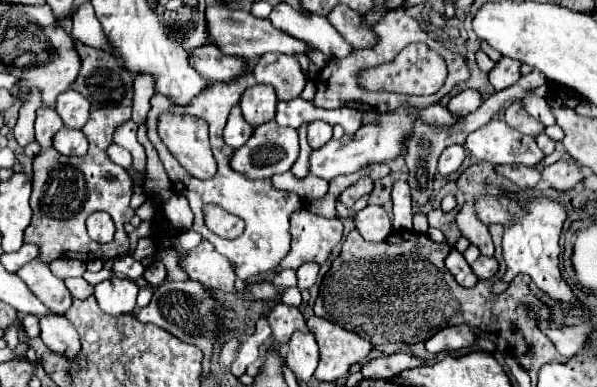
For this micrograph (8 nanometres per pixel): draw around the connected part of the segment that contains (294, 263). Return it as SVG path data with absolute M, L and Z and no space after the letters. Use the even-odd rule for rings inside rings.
M300 209L290 217L290 235L292 249L276 271L298 269L308 261L324 263L342 239L342 221L316 217L306 209Z

